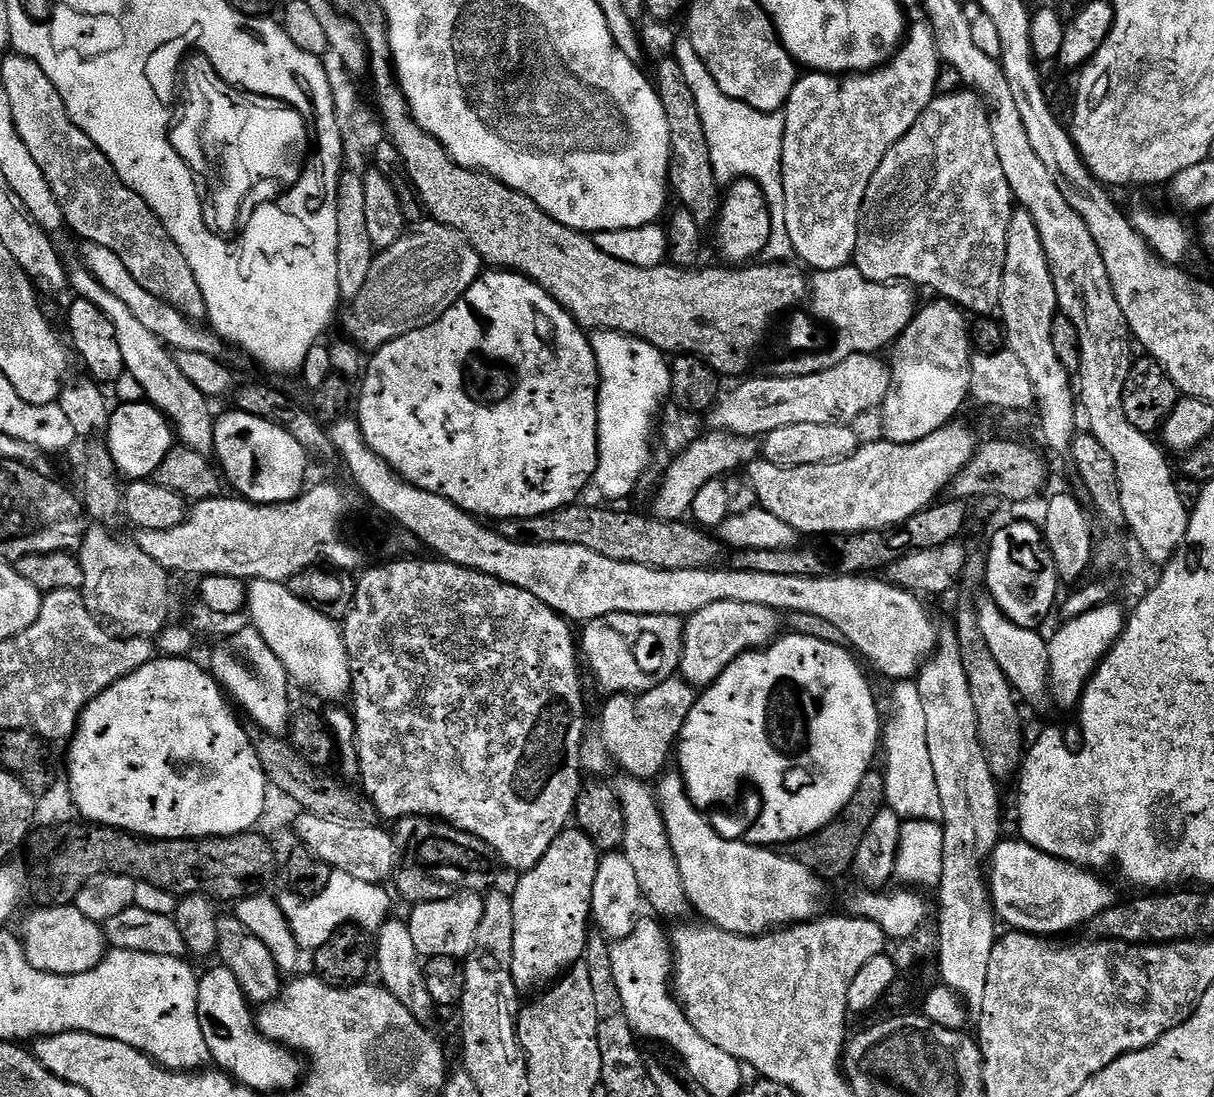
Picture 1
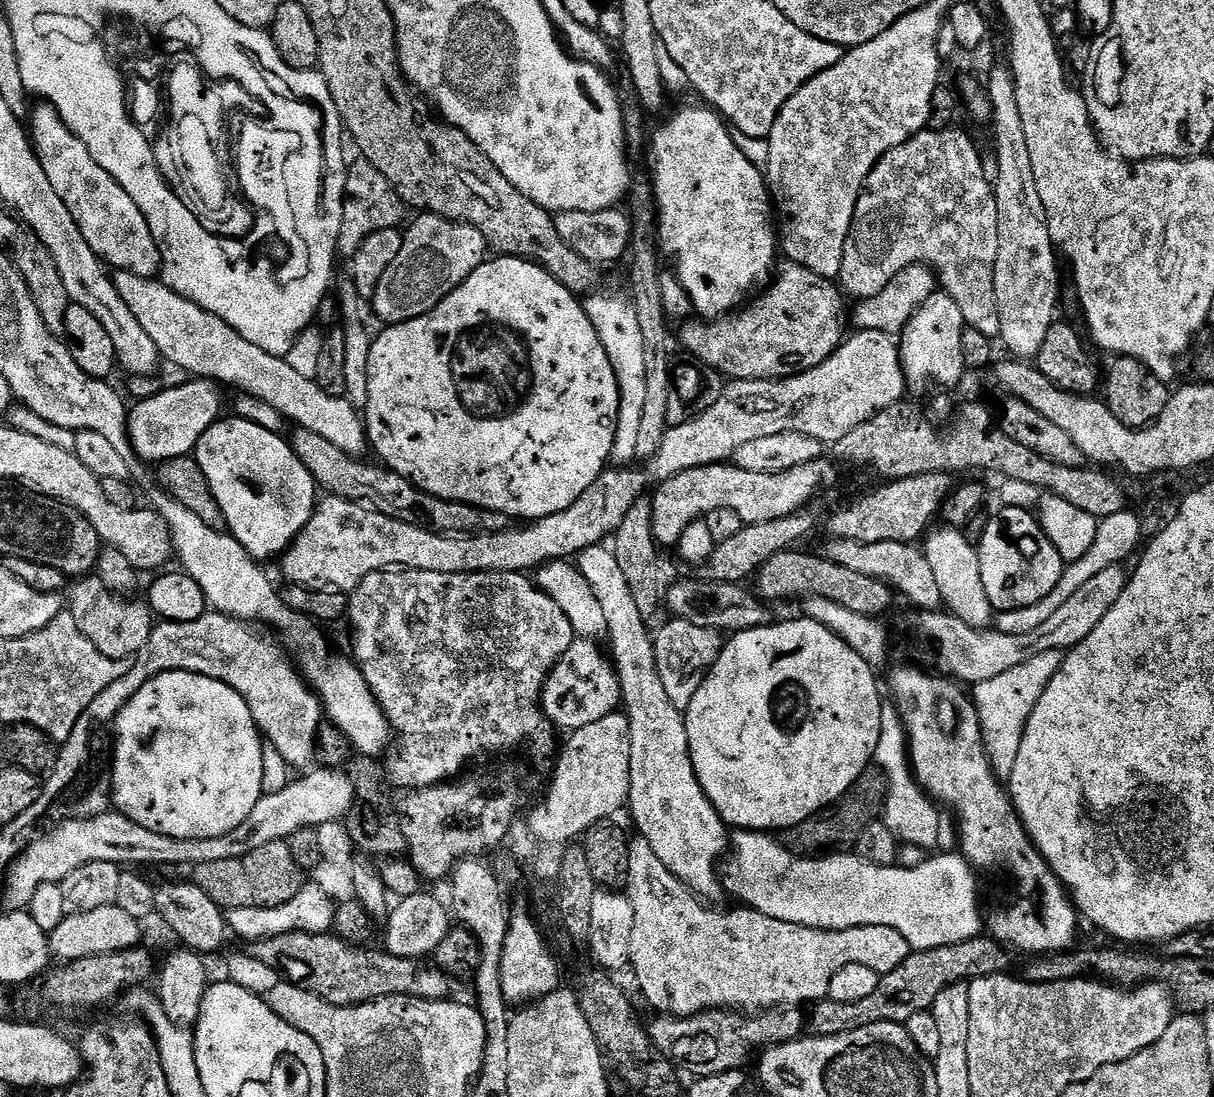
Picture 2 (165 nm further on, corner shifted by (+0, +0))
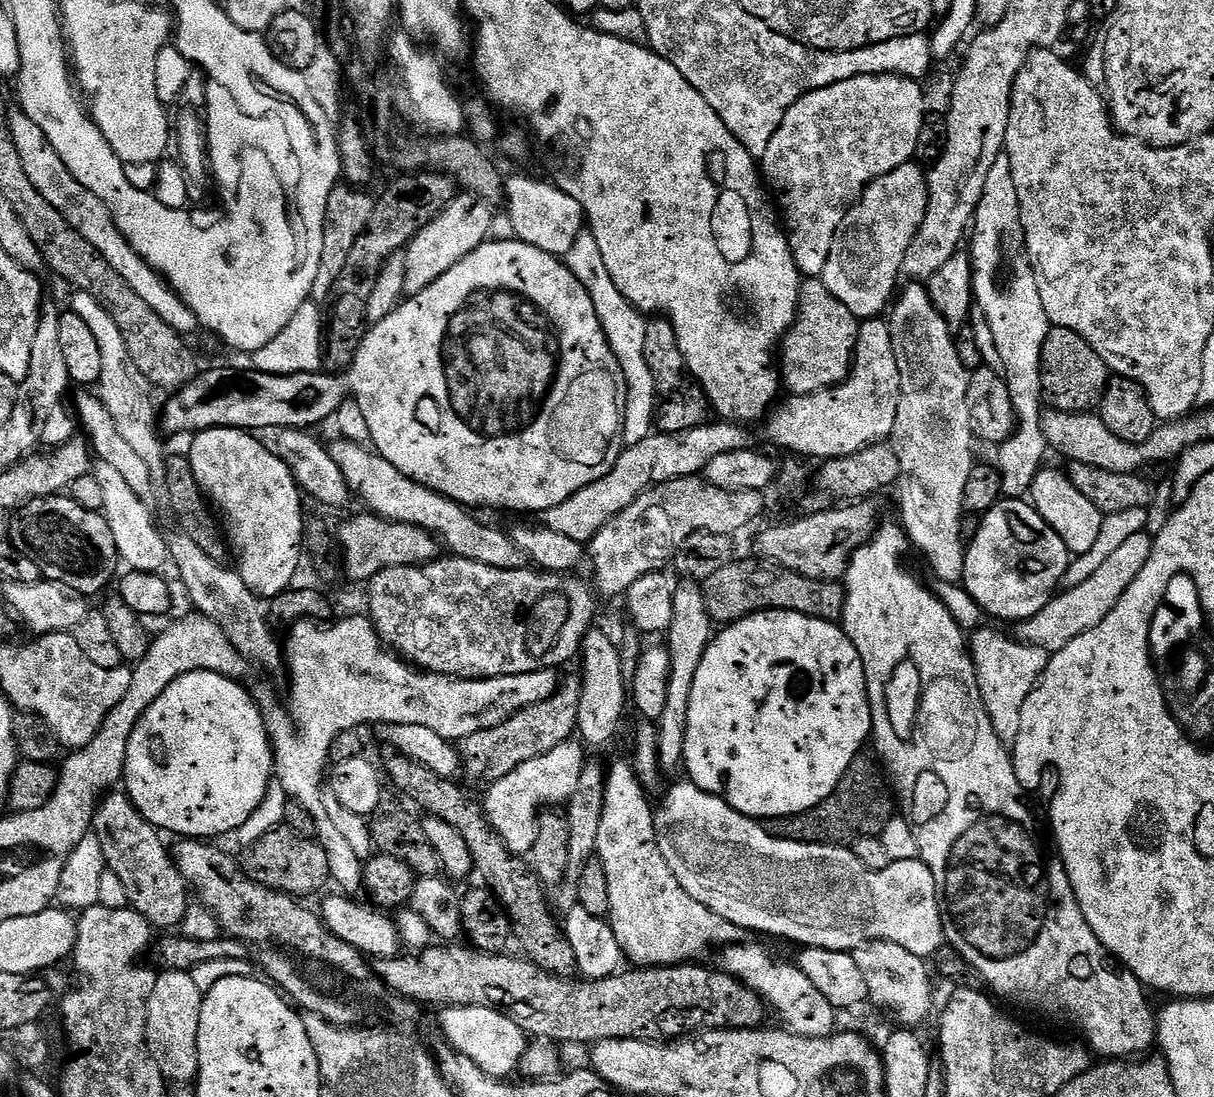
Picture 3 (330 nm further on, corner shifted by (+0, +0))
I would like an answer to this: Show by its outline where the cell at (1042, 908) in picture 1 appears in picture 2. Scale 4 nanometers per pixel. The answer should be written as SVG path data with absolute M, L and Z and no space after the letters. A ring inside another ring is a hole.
M736 830L730 836L728 865L722 868L722 888L741 905L782 922L822 930L850 930L854 926L890 926L898 930L913 950L921 952L938 946L966 942L981 935L982 916L976 909L976 876L963 855L925 858L917 868L883 868L861 860L855 854L830 856L795 856L787 852L779 839L762 832Z

